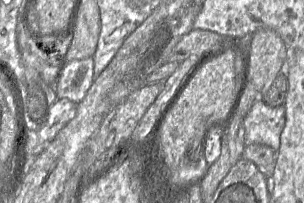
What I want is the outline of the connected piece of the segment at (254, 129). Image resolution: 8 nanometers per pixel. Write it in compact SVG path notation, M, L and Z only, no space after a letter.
M258 98L244 118L247 145L258 143L278 150L285 121L284 105L271 107Z

